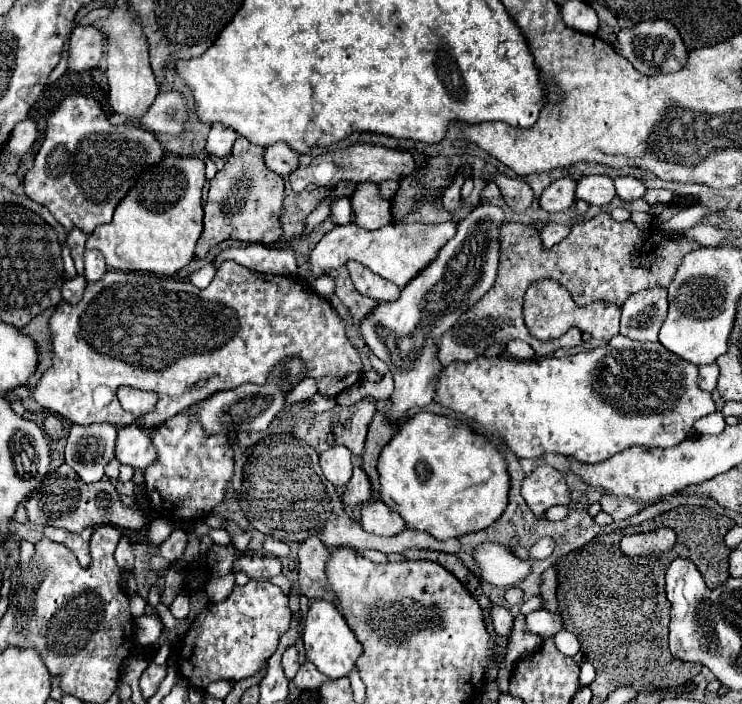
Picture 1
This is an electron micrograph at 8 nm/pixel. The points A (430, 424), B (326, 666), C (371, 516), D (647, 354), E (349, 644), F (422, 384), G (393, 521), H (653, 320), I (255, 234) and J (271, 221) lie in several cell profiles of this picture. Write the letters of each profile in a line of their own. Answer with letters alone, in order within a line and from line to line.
A
B E
C G
D
F
H
I J

